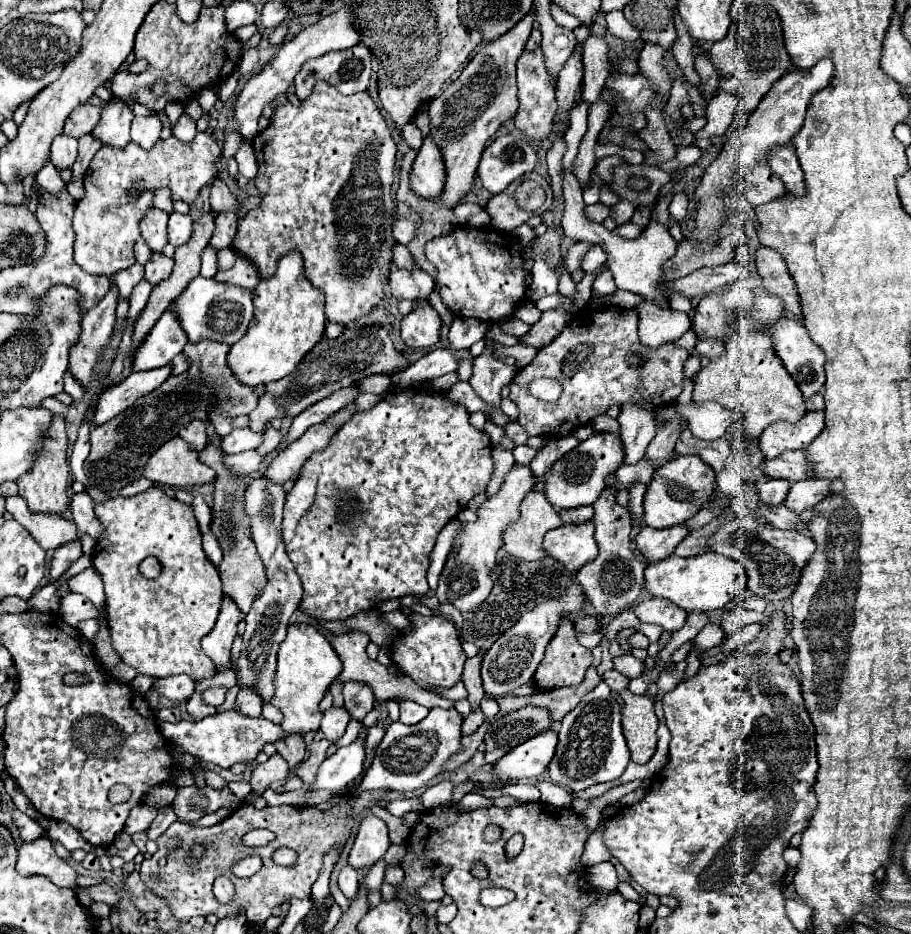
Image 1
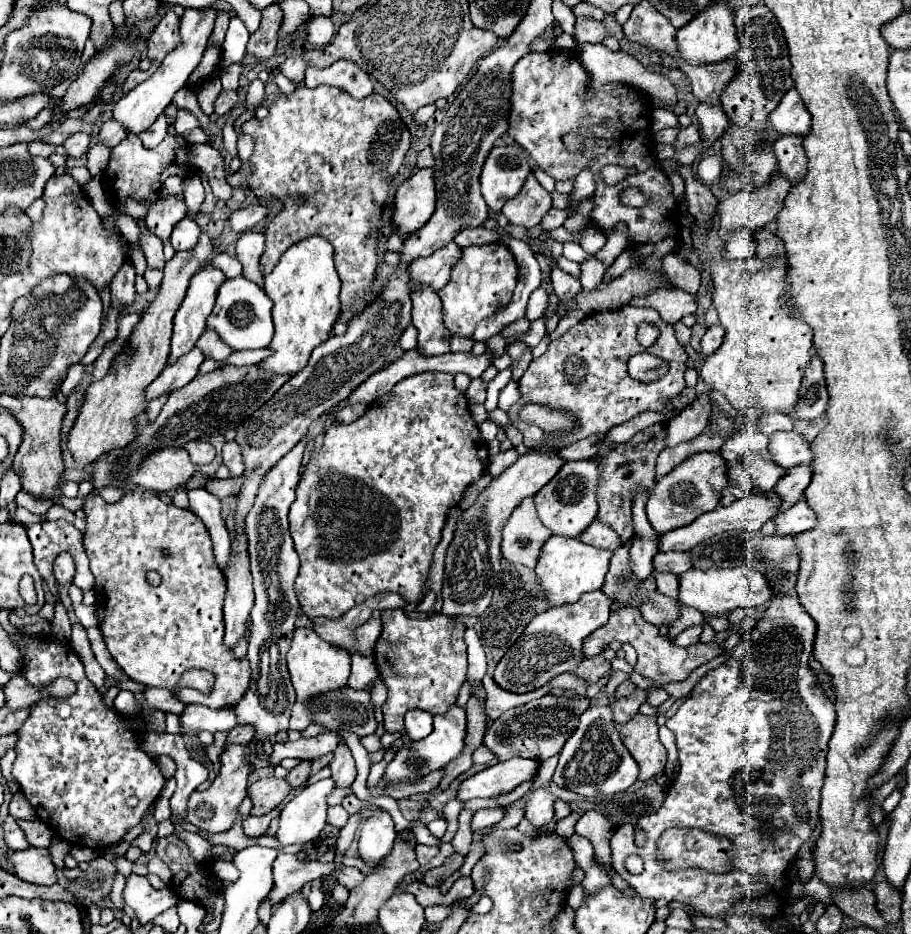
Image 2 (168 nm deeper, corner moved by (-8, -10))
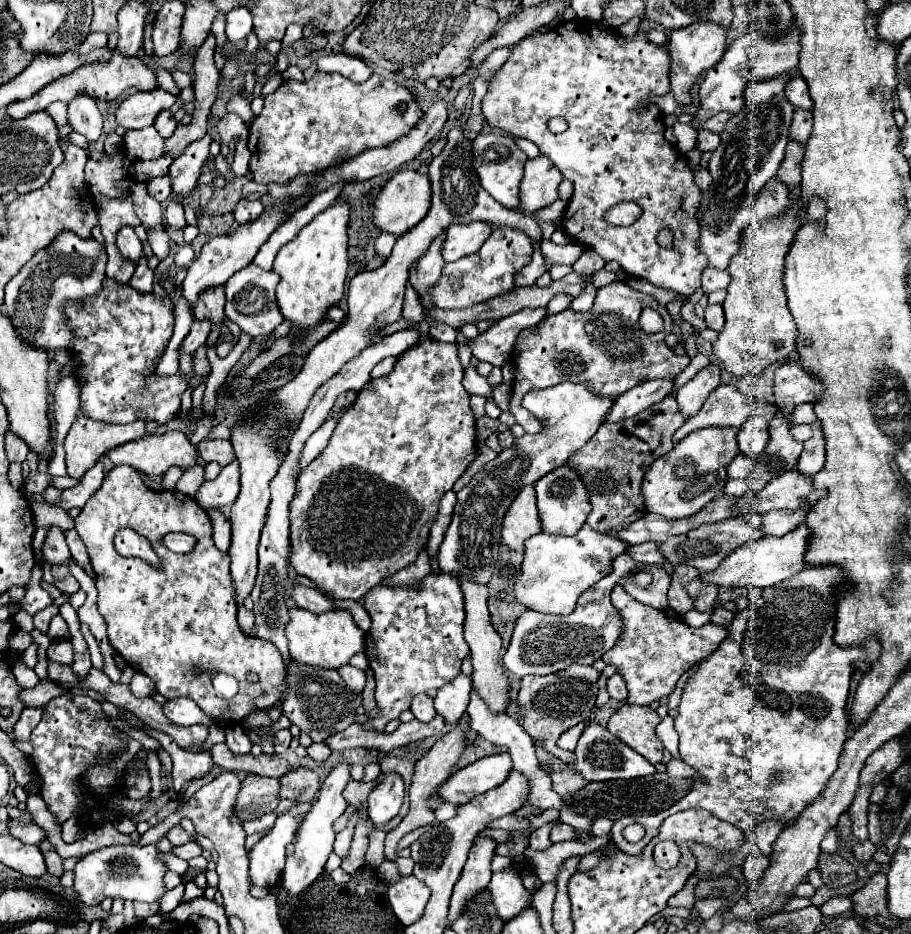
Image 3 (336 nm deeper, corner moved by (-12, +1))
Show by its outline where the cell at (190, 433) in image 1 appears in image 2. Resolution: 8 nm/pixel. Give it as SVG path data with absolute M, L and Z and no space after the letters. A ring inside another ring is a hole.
M204 439L188 441L188 443L186 443L186 451L190 453L190 459L196 461L196 465L206 465L206 463L210 463L210 461L214 459L214 455L216 455L214 447L212 447L208 441L204 441Z

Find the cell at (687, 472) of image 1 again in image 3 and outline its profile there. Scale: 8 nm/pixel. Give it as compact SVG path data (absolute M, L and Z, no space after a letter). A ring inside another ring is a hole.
M700 428L682 438L670 454L652 462L642 482L642 496L646 512L660 514L670 520L686 518L704 508L712 498L716 498L728 480L726 468L738 450L738 428Z

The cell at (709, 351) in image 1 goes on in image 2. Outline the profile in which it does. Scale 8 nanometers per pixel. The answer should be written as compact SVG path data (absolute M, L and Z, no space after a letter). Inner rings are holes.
M712 325L712 327L708 327L708 331L702 337L702 353L712 355L716 351L716 347L720 347L722 343L724 343L724 327Z

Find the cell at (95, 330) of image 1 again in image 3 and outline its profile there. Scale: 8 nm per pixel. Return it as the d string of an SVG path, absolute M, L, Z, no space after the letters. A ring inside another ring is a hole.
M124 226L118 230L118 236L116 236L116 246L120 250L120 254L132 262L138 262L140 256L142 256L142 244L138 240L138 236L134 234L134 228L132 226Z

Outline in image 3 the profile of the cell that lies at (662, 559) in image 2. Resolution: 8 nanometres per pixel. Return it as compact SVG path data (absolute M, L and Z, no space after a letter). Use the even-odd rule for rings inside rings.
M644 542L644 544L636 544L636 546L628 546L628 550L626 550L628 554L632 554L632 558L636 558L636 562L640 562L640 564L664 564L666 560L664 560L664 556L662 556L662 552L658 550L658 546L656 546L656 542Z

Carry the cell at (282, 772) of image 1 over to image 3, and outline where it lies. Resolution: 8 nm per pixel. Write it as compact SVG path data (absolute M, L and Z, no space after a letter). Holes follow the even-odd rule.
M250 774L240 786L236 806L234 806L240 822L260 818L266 812L274 812L280 802L278 788L280 788L280 782L276 778Z

